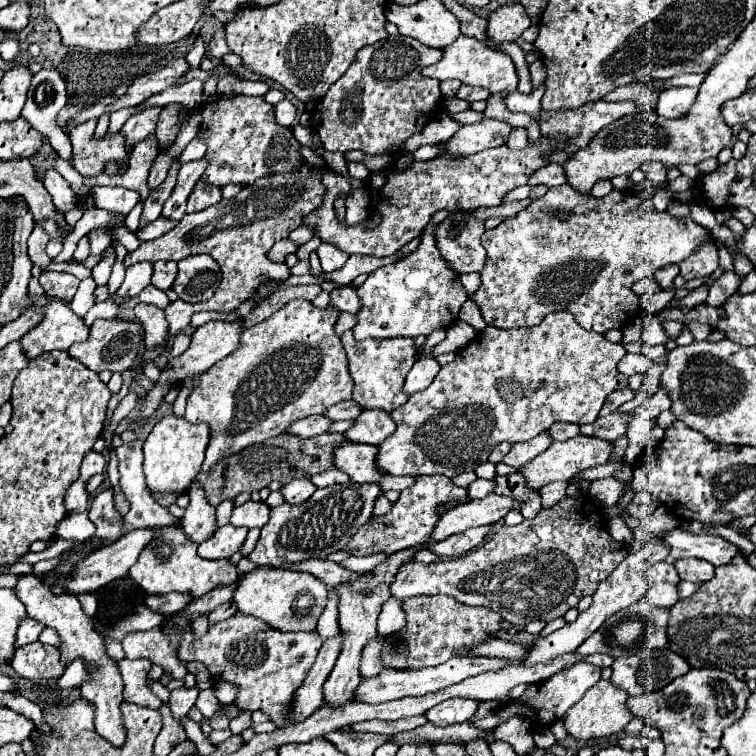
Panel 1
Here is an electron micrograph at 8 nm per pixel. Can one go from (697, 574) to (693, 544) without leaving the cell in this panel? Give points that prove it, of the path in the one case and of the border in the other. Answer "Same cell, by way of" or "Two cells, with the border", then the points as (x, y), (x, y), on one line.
Two cells, with the border (674, 564), (676, 561), (679, 561), (683, 558), (700, 558), (709, 561), (710, 563), (712, 563), (712, 565), (715, 565), (715, 567)

